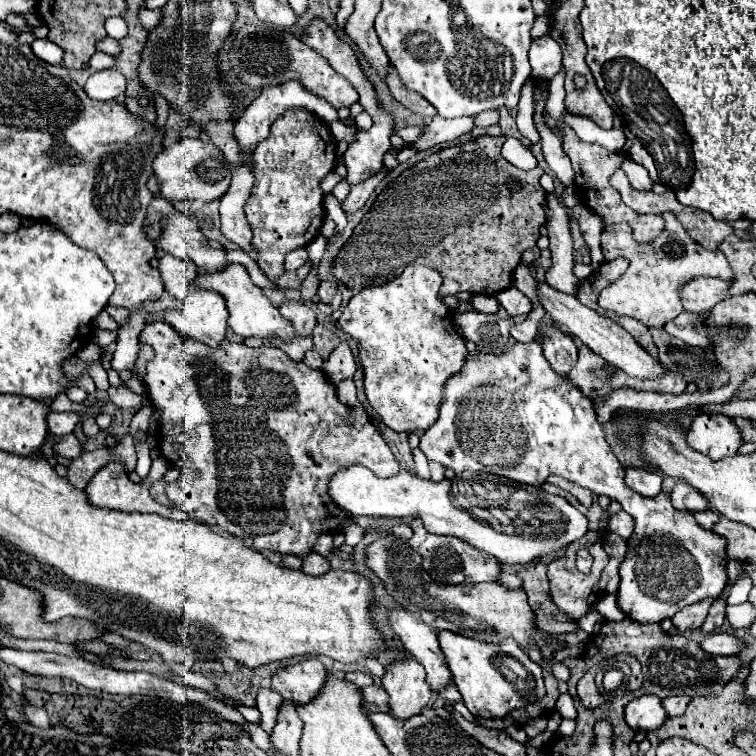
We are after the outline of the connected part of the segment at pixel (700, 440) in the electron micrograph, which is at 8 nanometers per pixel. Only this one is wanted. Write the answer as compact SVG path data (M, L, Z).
M700 413L688 427L686 443L690 449L710 455L710 459L718 461L736 455L742 437L738 435L738 429L730 417L720 413Z

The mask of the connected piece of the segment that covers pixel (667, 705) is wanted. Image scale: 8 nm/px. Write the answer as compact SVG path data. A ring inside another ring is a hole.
M682 695L682 697L668 697L668 699L662 701L662 705L664 705L664 709L666 709L666 713L668 713L670 717L680 717L680 715L684 715L688 701L690 701L688 695Z

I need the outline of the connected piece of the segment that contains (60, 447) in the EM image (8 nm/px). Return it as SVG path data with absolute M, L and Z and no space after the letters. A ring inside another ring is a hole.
M72 434L63 437L60 443L56 444L54 450L57 454L70 459L78 458L83 452L80 447L80 442Z

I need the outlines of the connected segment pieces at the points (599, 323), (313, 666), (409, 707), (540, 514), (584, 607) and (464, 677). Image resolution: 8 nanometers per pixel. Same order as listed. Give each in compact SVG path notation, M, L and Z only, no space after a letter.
M538 283L538 297L540 303L544 305L546 313L550 315L552 323L562 329L564 333L570 333L574 337L578 337L584 345L588 345L596 355L604 357L608 363L612 363L614 367L626 371L630 377L638 377L638 379L654 379L660 377L664 373L664 367L654 361L652 357L648 357L648 353L632 339L632 335L628 335L628 331L624 331L618 323L614 323L612 319L584 307L574 295L558 295L556 291L552 291L546 283Z
M312 657L302 663L278 669L270 679L274 691L278 691L284 699L300 705L308 703L318 695L326 679L326 667L322 665L320 659Z
M406 649L386 665L382 687L390 695L390 711L398 719L418 715L432 697L424 667Z
M350 465L336 471L328 483L328 495L332 501L344 509L350 517L370 515L370 517L420 517L424 527L434 535L456 535L474 547L494 555L502 563L514 565L528 565L536 557L544 557L546 553L556 553L564 549L568 543L578 541L588 533L588 519L572 507L564 497L550 495L540 487L528 487L524 483L512 483L510 479L496 477L492 473L472 473L464 471L452 479L444 479L440 483L426 481L418 475L400 471L394 477L376 477L370 469L360 465Z
M560 557L548 563L548 581L550 595L560 611L572 617L582 617L590 611L600 595L598 579L592 577L576 577L578 573L566 573L568 579L560 579Z
M438 629L438 643L444 651L446 665L470 713L482 717L504 717L508 711L544 697L544 679L538 663L530 661L528 653L514 639L500 643L482 643L460 633Z

